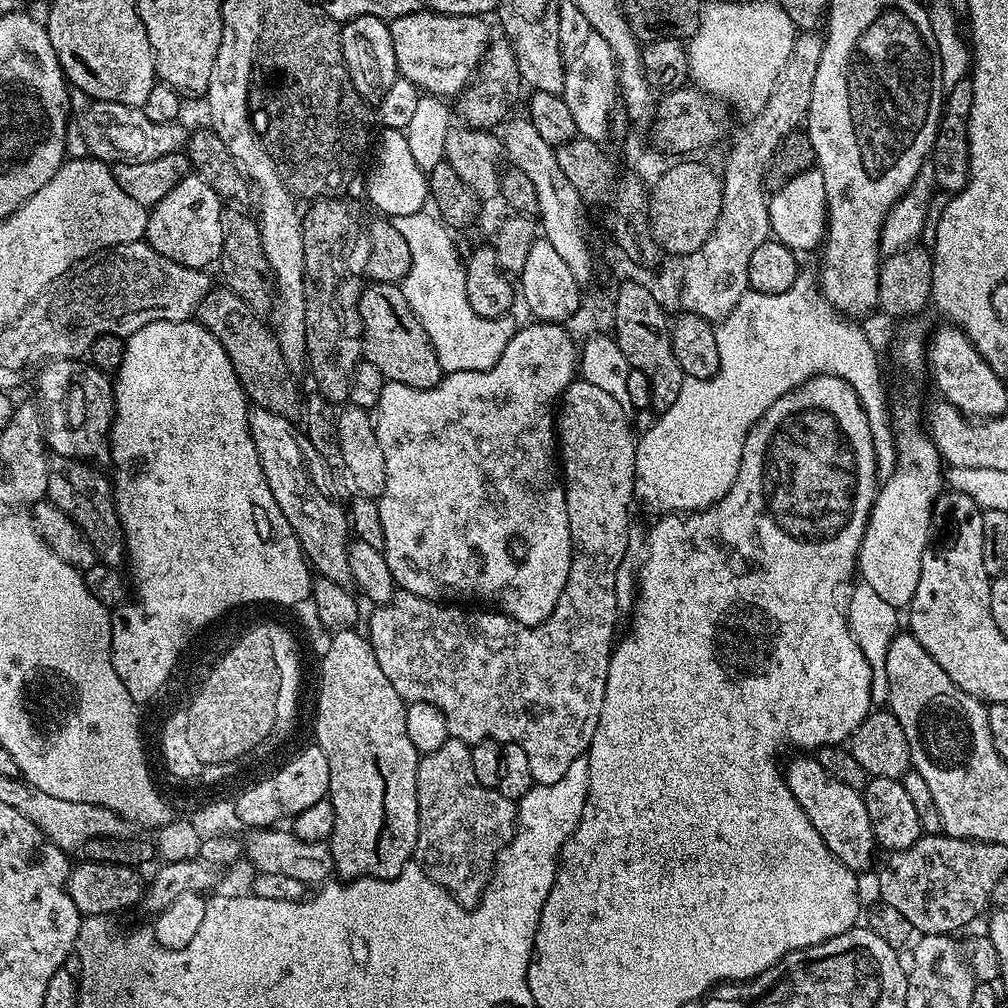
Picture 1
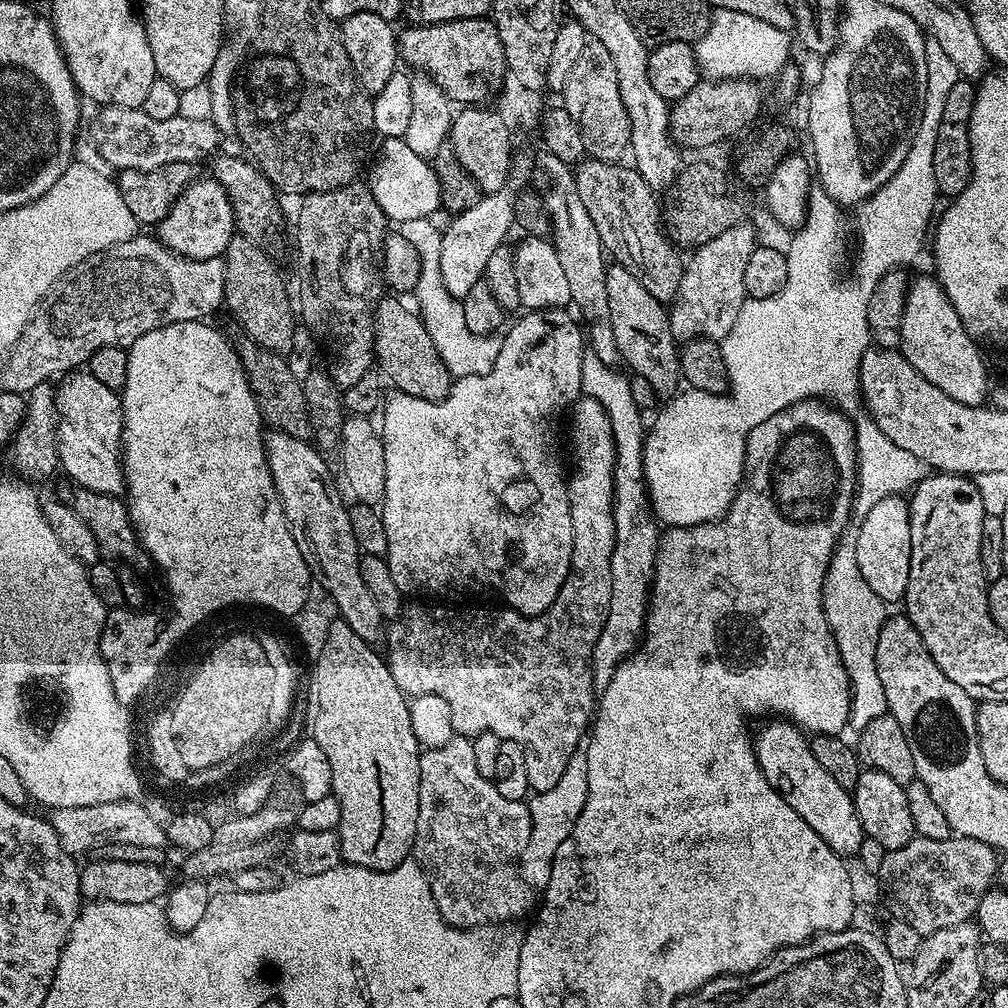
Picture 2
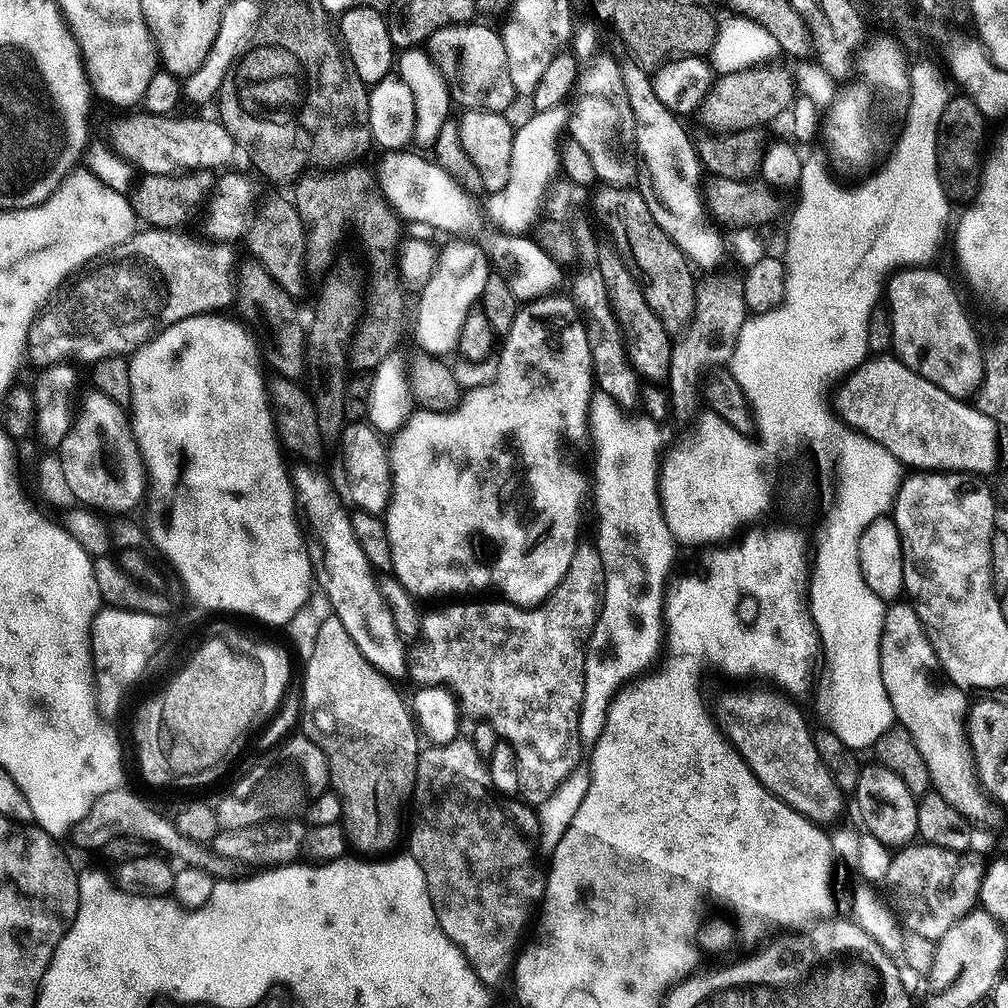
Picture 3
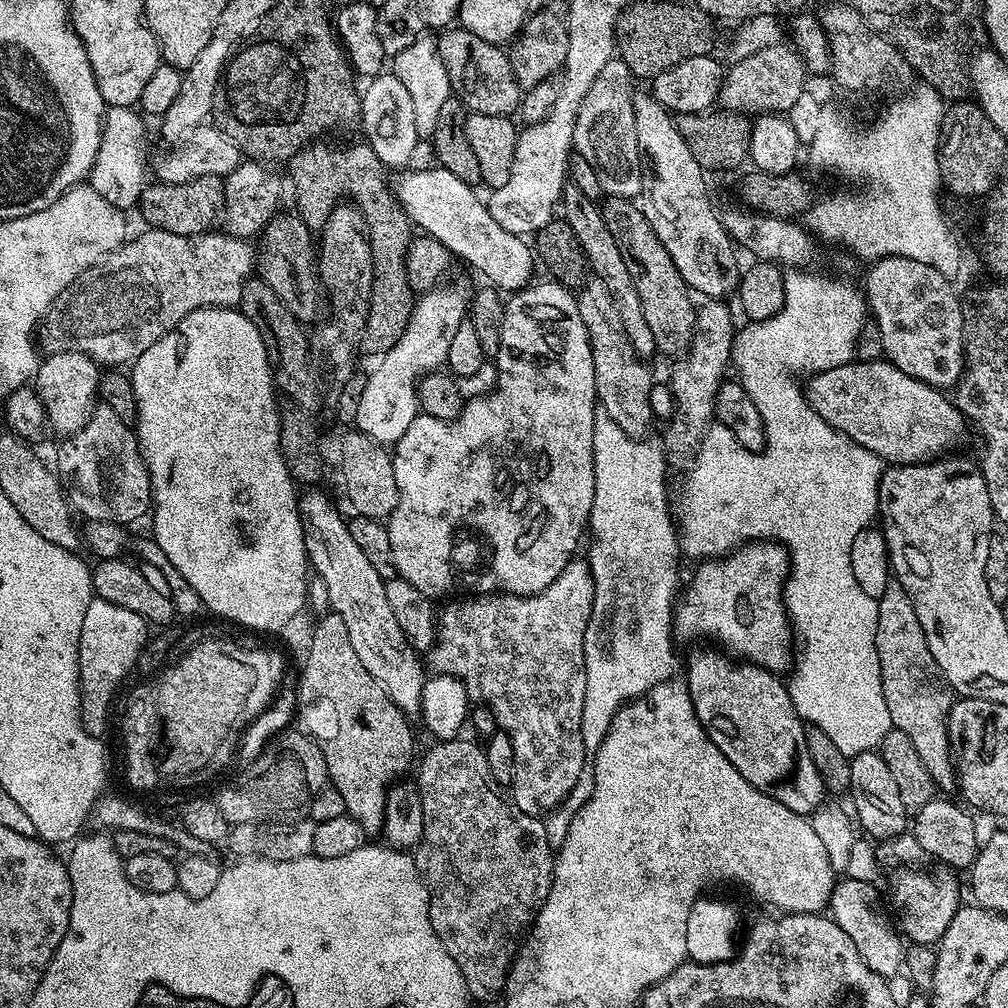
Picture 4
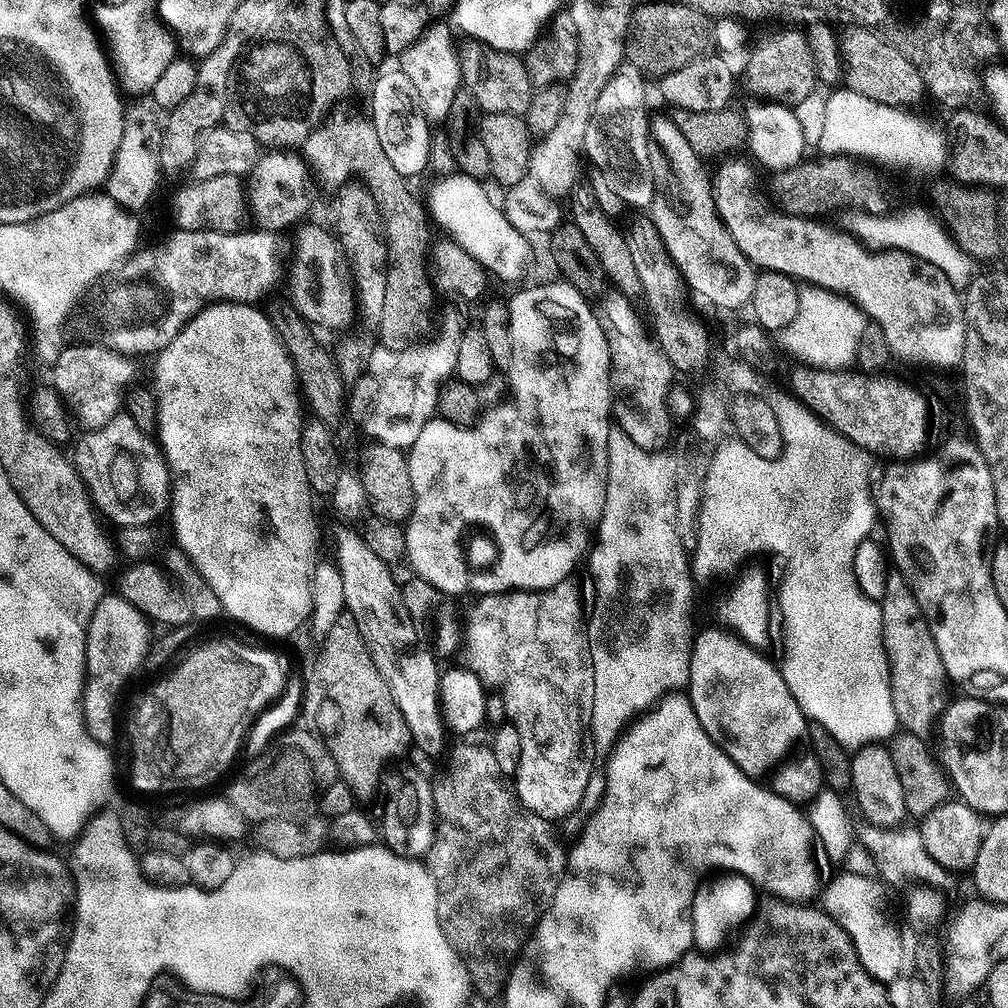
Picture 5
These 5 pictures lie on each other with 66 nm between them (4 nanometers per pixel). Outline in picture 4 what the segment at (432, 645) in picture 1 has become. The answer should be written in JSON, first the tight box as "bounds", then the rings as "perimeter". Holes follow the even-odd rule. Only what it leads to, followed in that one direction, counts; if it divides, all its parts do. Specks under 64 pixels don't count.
{"bounds":[432,558,596,814],"perimeter":[[[573,558],[569,560],[564,573],[542,592],[537,592],[535,596],[513,596],[511,594],[480,594],[469,604],[464,604],[461,608],[456,608],[452,612],[452,625],[444,624],[440,628],[440,637],[436,640],[436,645],[432,648],[432,664],[437,673],[445,676],[456,676],[464,684],[472,686],[476,683],[476,688],[480,691],[480,696],[485,700],[490,709],[495,723],[503,731],[508,733],[514,742],[516,751],[516,779],[514,789],[514,803],[523,812],[533,814],[547,814],[560,807],[564,799],[570,794],[570,790],[578,782],[578,778],[586,770],[584,764],[584,752],[586,745],[582,742],[582,710],[586,702],[586,662],[584,661],[584,639],[588,629],[588,620],[592,617],[592,599],[596,593],[596,585],[592,582],[592,570],[587,559],[579,560]]]}

